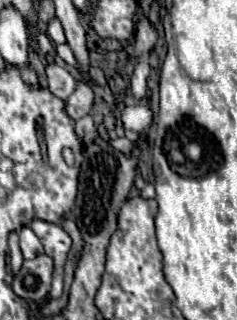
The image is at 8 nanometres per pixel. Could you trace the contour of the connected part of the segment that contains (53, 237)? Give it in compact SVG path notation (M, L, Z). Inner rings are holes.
M34 220L30 224L30 228L34 230L34 234L42 240L44 252L48 256L54 258L54 280L52 280L52 290L50 290L50 298L60 298L62 296L62 276L64 276L64 262L66 256L70 252L72 240L70 236L56 224L44 222L44 220Z

